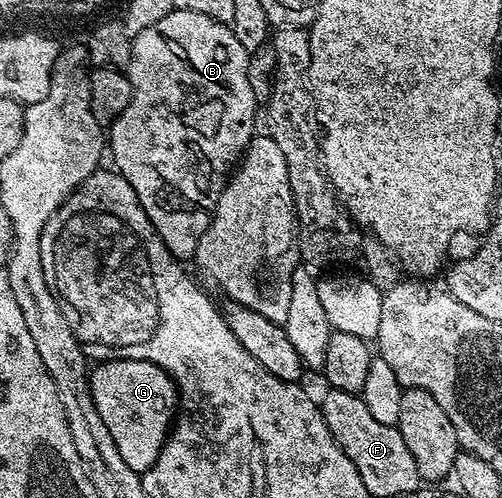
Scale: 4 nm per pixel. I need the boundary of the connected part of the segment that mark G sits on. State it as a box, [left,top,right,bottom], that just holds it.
[88,360,179,473]

